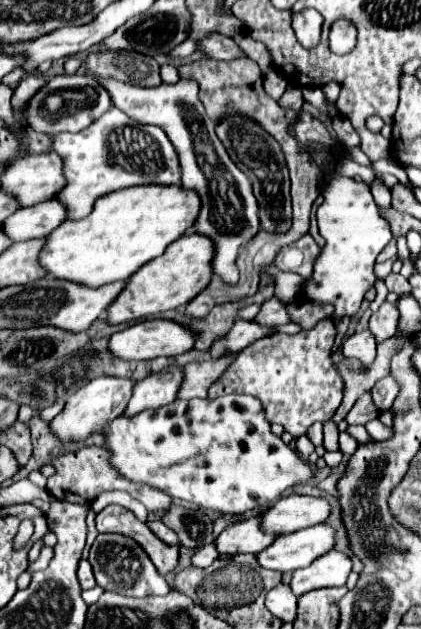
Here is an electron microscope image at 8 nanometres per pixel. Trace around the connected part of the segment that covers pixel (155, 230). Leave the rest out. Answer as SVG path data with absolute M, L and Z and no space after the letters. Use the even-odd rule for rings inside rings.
M128 187L128 191L116 191L96 201L92 215L76 221L64 221L52 235L46 237L46 247L40 253L40 265L58 279L84 283L88 287L100 287L106 283L122 281L134 275L142 265L160 257L166 247L182 237L196 221L200 213L200 195L192 189L176 187Z

